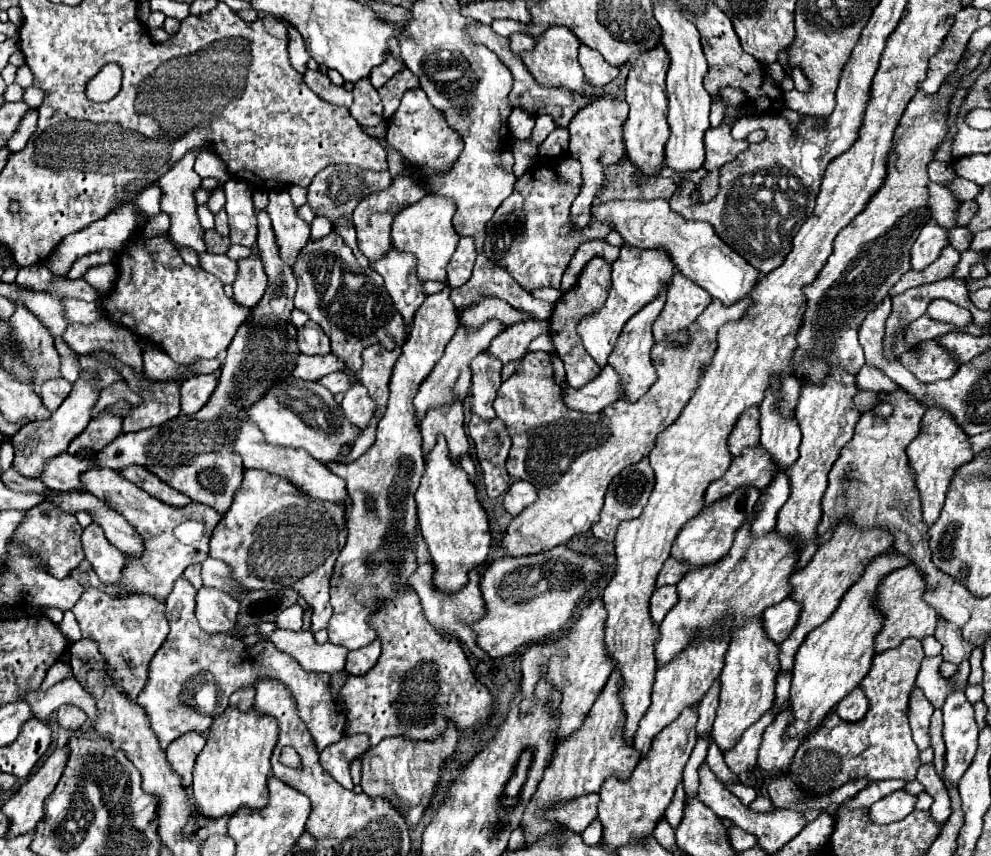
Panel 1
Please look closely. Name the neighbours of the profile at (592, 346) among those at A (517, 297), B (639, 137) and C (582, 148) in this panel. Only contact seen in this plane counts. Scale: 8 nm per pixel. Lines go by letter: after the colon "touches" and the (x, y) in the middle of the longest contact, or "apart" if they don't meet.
A: apart
B: apart
C: apart

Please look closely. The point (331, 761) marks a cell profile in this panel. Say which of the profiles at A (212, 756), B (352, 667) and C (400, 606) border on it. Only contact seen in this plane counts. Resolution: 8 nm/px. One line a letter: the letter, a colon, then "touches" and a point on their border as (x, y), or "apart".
A: apart
B: apart
C: touches (363, 734)

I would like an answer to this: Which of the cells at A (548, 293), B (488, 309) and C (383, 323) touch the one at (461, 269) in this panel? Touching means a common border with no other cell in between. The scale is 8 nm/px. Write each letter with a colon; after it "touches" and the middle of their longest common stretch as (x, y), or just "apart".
A: apart
B: apart
C: apart

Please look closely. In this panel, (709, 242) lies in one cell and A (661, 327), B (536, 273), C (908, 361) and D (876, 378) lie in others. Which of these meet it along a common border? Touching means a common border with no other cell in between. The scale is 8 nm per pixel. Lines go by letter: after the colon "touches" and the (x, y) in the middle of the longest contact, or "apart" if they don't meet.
A: touches (696, 283)
B: touches (605, 220)
C: apart
D: apart

